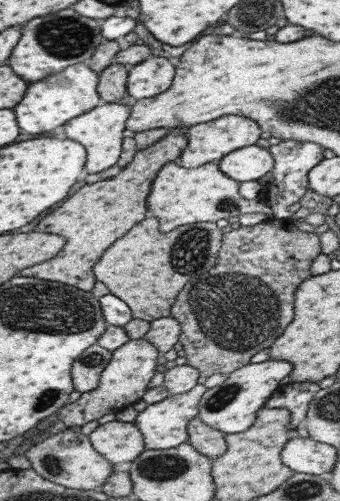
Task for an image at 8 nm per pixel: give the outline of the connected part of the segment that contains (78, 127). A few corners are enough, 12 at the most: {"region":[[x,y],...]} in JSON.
{"region":[[108,102],[64,124],[88,174],[115,166],[129,108]]}

